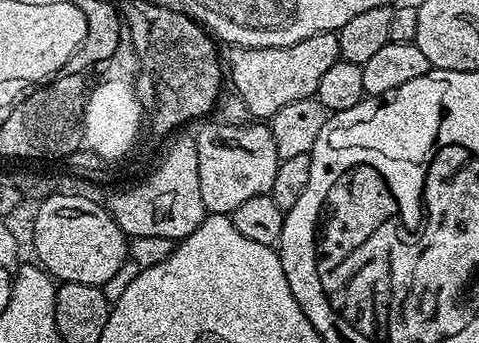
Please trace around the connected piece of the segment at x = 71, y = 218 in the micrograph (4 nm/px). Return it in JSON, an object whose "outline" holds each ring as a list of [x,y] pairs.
{"outline":[[[56,192],[40,201],[35,214],[31,242],[35,245],[38,265],[60,283],[76,282],[103,287],[129,258],[128,235],[113,220],[106,205],[94,202],[83,194]]]}

